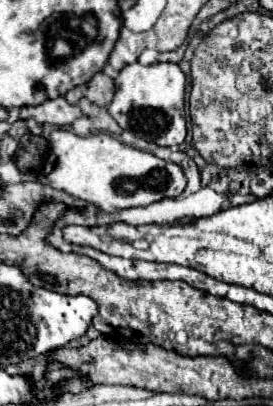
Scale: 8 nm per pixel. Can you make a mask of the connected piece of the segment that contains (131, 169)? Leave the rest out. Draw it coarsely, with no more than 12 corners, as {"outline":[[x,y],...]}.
{"outline":[[55,130],[40,173],[103,212],[177,198],[181,166]]}

